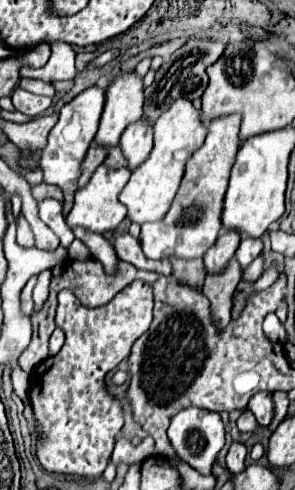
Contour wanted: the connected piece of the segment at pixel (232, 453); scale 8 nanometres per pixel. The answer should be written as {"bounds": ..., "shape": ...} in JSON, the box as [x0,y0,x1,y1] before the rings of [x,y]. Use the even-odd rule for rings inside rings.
{"bounds":[226,441,247,472],"shape":[[[234,441],[227,453],[226,461],[233,464],[235,472],[241,472],[245,468],[245,458],[247,456],[247,448],[244,444]]]}

